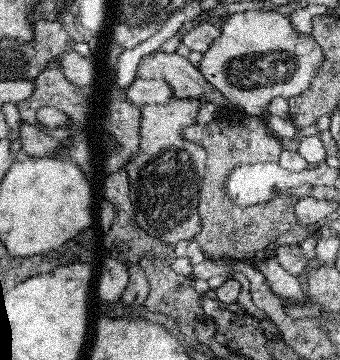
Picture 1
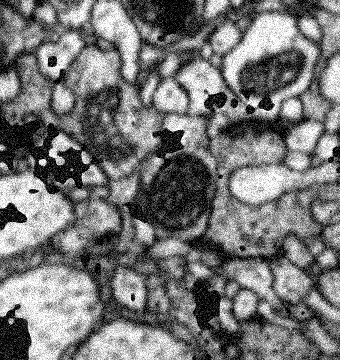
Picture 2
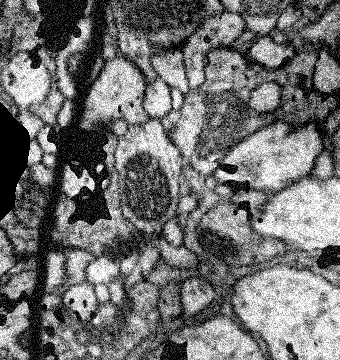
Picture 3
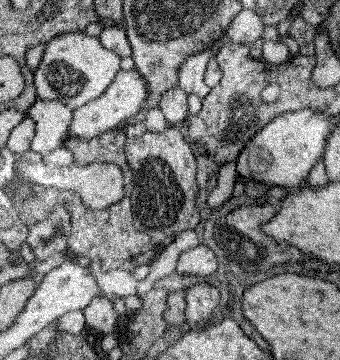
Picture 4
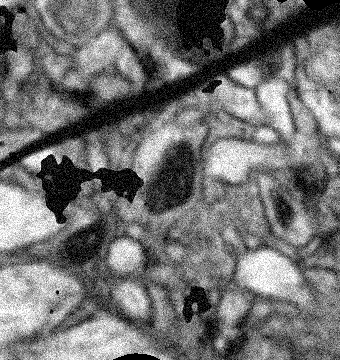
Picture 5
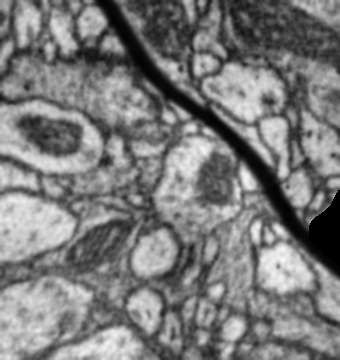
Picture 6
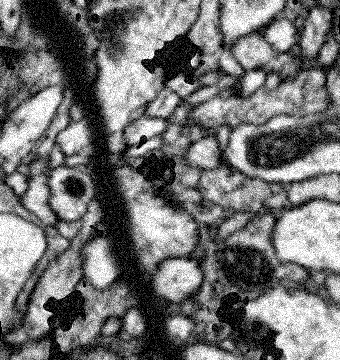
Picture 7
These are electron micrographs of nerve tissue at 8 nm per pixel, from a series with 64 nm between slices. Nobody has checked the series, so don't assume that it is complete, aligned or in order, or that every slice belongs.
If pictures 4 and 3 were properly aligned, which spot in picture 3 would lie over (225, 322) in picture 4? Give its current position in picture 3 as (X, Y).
(222, 321)

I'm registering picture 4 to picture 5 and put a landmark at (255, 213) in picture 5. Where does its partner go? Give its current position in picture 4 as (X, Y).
(81, 231)

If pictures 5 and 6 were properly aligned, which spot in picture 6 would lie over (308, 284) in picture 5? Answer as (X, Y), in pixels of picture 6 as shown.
(322, 278)

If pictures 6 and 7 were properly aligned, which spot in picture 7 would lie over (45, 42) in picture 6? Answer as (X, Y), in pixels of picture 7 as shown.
(289, 60)

